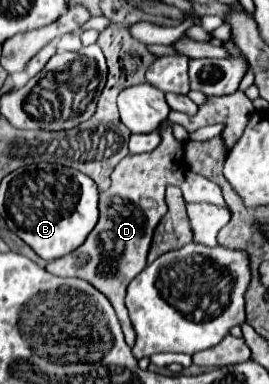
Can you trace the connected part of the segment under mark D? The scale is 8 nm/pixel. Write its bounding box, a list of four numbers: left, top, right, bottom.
[46,124,230,346]

